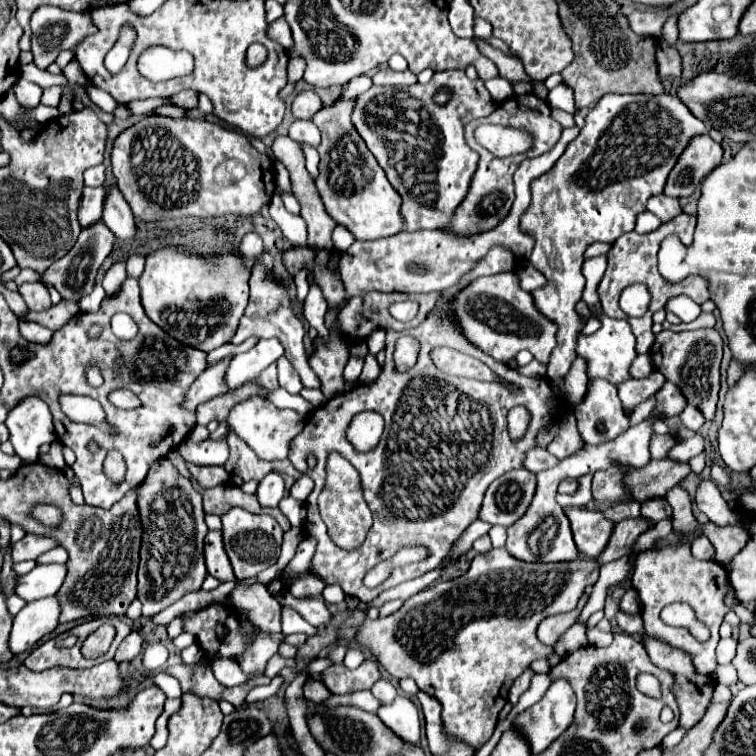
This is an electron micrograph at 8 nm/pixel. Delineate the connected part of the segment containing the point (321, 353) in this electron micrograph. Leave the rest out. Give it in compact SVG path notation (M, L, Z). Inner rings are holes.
M331 332L331 338L327 344L317 340L317 348L313 356L309 358L311 368L321 380L321 392L325 394L327 400L335 398L337 394L345 392L345 382L343 382L343 368L349 360L347 346L343 344L343 338L337 332Z

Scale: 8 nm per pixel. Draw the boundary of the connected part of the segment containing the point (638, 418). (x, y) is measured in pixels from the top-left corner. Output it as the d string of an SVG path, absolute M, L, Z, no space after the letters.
M647 398L647 400L641 402L641 404L637 404L637 407L629 416L630 425L634 426L643 422L652 414L653 408L655 408L655 398Z

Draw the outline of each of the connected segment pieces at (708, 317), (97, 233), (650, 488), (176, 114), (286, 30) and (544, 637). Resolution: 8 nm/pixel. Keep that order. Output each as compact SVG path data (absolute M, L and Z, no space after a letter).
M702 312L699 318L691 324L674 325L668 321L662 323L663 329L680 332L685 330L695 330L695 328L713 328L715 326L715 316L712 313Z
M99 220L99 224L91 224L91 228L83 228L79 234L77 244L55 264L51 264L51 268L45 274L25 268L22 269L19 275L15 278L15 283L20 286L24 282L38 281L45 278L49 284L55 286L55 290L61 294L61 298L65 300L81 300L83 296L87 296L95 284L95 274L99 270L99 266L103 264L103 260L109 256L111 248L115 242L115 234L103 224L103 220Z
M671 458L651 460L643 470L633 470L629 466L621 468L625 472L625 484L631 488L633 500L643 504L651 498L663 498L669 488L679 484L689 472L689 464Z
M157 106L151 114L157 114L157 116L169 116L169 118L185 118L187 112L179 106Z
M279 18L279 20L275 20L273 24L269 24L267 34L269 34L269 38L271 38L271 40L279 42L283 48L287 48L287 50L291 50L291 48L293 48L291 28L289 28L289 24L285 22L285 18Z
M583 594L583 596L579 598L579 604L577 604L571 612L547 616L547 618L539 624L539 628L537 628L537 638L539 638L543 644L553 646L553 644L557 642L557 638L559 638L571 624L577 622L577 618L579 618L579 614L581 614L581 610L583 610L587 598L589 598L589 596Z

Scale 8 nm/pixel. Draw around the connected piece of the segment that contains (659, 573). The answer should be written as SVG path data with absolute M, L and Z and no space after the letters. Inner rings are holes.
M685 542L685 544L667 544L667 546L659 548L659 550L655 550L655 558L635 558L635 570L633 570L631 580L633 580L635 592L639 594L641 606L643 606L641 616L643 616L645 632L647 632L649 636L657 636L657 638L661 638L661 640L667 640L667 642L669 642L671 646L675 646L675 648L681 648L681 650L689 652L689 654L693 656L693 664L695 664L695 670L697 670L697 672L701 672L701 674L713 674L715 668L717 668L715 646L717 646L717 642L719 642L719 626L721 626L721 622L723 622L723 616L725 616L729 610L733 610L733 606L727 606L723 600L725 600L725 596L731 596L735 602L739 602L737 596L735 596L733 586L729 584L727 570L725 570L721 564L717 564L717 562L703 562L703 560L697 560L697 558L691 554L691 544ZM673 602L685 602L685 604L689 604L689 606L693 608L697 620L701 620L703 624L709 626L711 638L709 638L707 642L695 640L687 628L667 626L667 624L659 618L661 610L663 610L667 604L673 604Z

